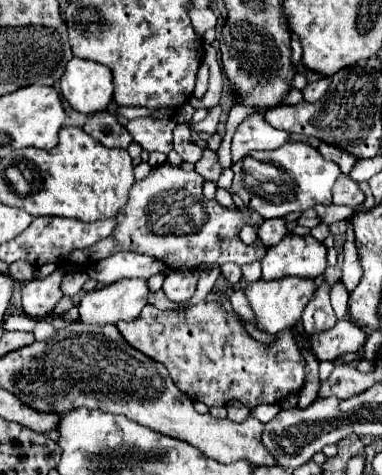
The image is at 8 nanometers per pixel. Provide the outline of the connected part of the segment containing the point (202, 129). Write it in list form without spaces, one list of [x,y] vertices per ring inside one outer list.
[[[220,105],[212,107],[210,109],[210,115],[204,121],[200,121],[200,123],[192,123],[190,121],[190,129],[194,133],[214,133],[216,131],[216,125],[218,125],[218,117],[220,117]]]

